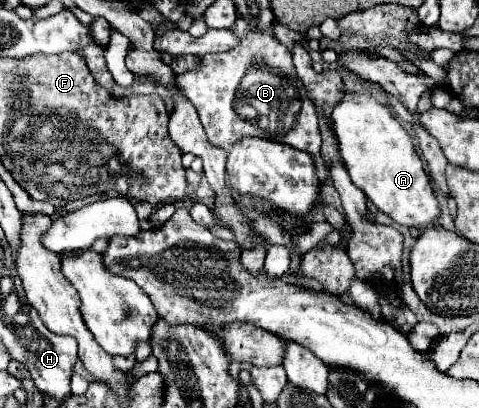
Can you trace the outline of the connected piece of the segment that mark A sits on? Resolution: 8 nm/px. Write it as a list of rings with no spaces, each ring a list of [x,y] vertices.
[[[347,93],[333,109],[333,125],[339,141],[339,153],[351,181],[379,211],[405,227],[441,227],[441,207],[433,185],[429,183],[429,173],[413,147],[411,135],[383,103],[371,95]]]

